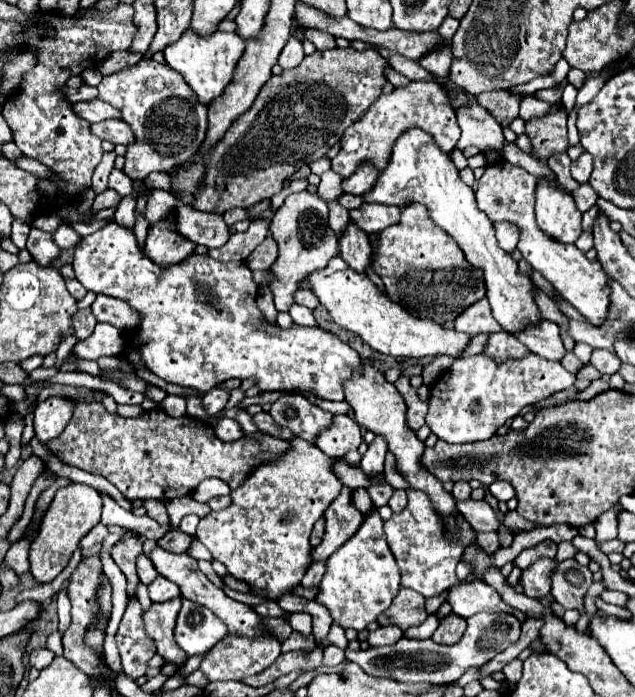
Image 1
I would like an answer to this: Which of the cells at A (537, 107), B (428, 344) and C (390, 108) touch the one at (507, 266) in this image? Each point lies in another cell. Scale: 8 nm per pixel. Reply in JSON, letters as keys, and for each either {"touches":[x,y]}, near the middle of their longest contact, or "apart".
{"A":"apart","B":"apart","C":{"touches":[405,132]}}

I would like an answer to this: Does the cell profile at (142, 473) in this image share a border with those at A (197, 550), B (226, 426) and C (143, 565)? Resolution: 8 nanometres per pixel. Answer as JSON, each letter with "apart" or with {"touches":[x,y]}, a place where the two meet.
{"A":"apart","B":{"touches":[224,440]},"C":"apart"}

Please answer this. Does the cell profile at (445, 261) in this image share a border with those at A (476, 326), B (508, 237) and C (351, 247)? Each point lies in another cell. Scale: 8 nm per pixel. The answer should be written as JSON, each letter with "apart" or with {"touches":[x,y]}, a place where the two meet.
{"A":{"touches":[468,307]},"B":"apart","C":{"touches":[371,245]}}

